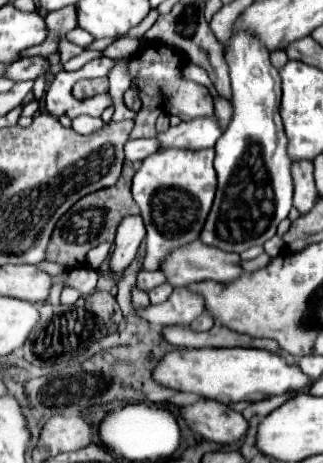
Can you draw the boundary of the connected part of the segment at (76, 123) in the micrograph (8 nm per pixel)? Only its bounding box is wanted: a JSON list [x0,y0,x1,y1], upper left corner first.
[71,116,105,134]

